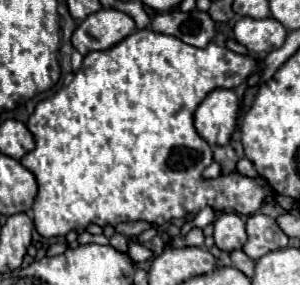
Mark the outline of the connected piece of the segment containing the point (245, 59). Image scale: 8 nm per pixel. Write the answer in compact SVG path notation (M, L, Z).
M149 28L135 30L131 36L127 36L125 40L121 40L119 44L115 44L109 50L89 52L85 56L85 60L83 60L81 70L75 72L73 82L69 86L61 88L59 92L55 92L51 98L41 100L37 104L35 112L31 114L29 122L27 122L29 130L35 136L35 148L21 158L21 164L35 174L37 184L39 184L39 194L37 194L35 204L33 204L33 212L35 212L35 218L33 220L35 220L37 232L41 236L45 236L45 238L51 238L51 236L65 236L69 230L87 228L89 224L99 224L99 226L111 224L111 226L117 226L119 222L133 222L133 220L145 220L145 222L151 222L155 226L165 226L165 222L185 218L187 214L195 214L195 212L199 212L205 206L211 206L213 210L219 210L219 212L221 210L235 208L235 212L245 214L245 216L255 214L261 208L265 196L271 192L269 186L267 186L267 182L261 176L247 178L247 176L242 176L237 172L221 175L217 180L203 180L201 178L201 172L211 164L211 146L197 134L197 130L193 126L193 112L195 112L195 108L201 104L201 100L211 90L215 90L215 88L235 88L235 86L243 84L247 80L247 76L255 68L257 68L257 64L255 64L255 58L253 56L235 54L235 52L231 52L225 46L217 46L215 42L207 44L205 48L195 48L195 46L189 46L189 44L177 40L175 36L159 34L159 32L153 32Z

